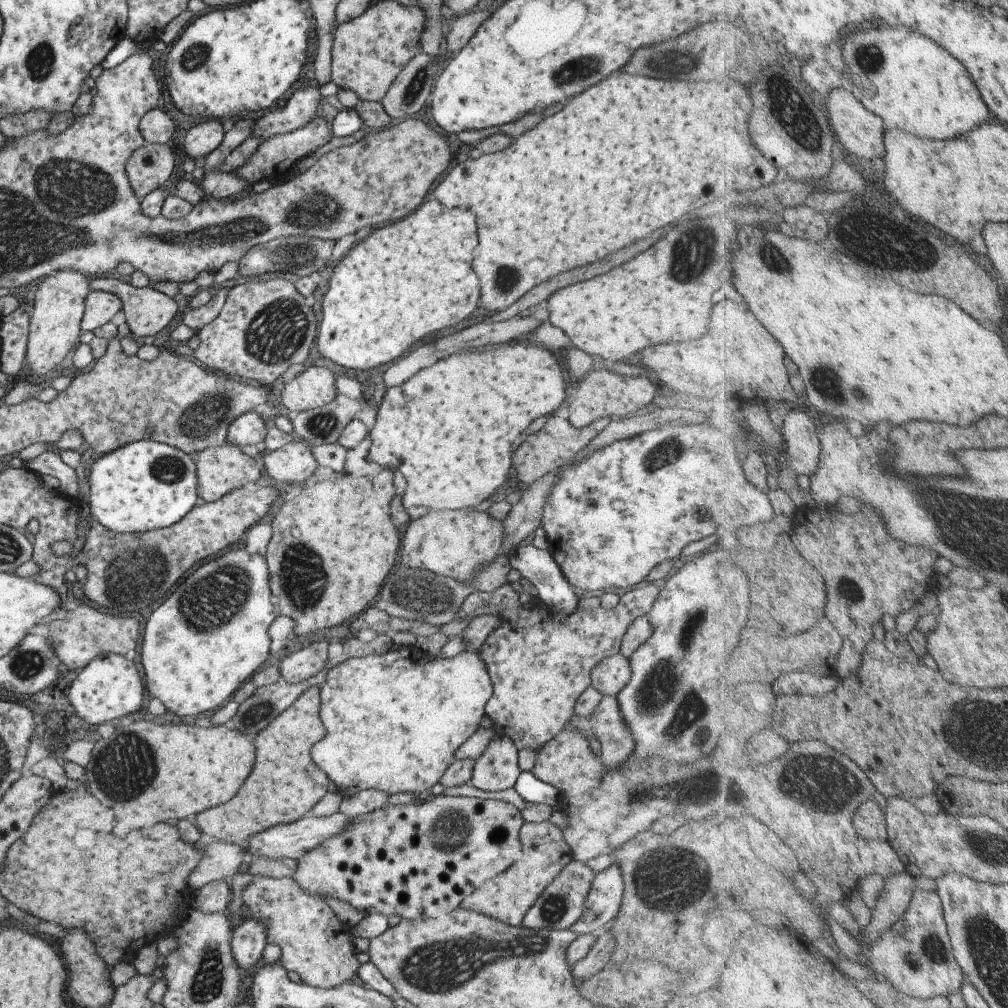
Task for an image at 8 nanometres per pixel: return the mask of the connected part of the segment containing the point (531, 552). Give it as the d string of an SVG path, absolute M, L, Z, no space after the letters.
M525 545L515 548L511 556L509 556L508 563L512 568L519 572L525 580L529 580L534 586L533 593L539 599L541 604L545 604L550 610L549 614L556 620L560 621L567 615L577 611L578 601L570 588L570 584L566 578L561 574L557 563L550 555L549 549L538 549L533 545Z

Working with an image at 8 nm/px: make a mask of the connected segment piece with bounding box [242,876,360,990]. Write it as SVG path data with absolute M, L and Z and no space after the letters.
M257 876L251 884L243 890L242 902L247 907L246 916L256 921L263 921L266 926L266 942L276 944L280 948L279 962L282 967L299 975L301 983L315 989L333 989L344 983L349 983L355 976L359 963L353 954L353 947L347 924L338 921L333 911L319 897L312 897L299 888L291 877L265 878Z

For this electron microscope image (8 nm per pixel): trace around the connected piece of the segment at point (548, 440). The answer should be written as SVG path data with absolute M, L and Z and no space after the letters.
M551 416L541 430L537 430L535 434L531 434L531 436L525 438L525 448L523 448L523 444L521 444L521 446L513 452L513 456L511 456L511 466L513 466L515 474L517 474L517 482L525 486L530 485L534 480L540 479L543 475L563 465L569 459L573 458L586 444L589 444L591 439L595 438L595 436L609 424L610 420L611 419L607 417L595 419L586 427L578 429L572 424L569 424L567 419Z

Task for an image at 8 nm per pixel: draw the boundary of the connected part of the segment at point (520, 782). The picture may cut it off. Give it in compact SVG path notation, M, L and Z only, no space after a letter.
M520 772L513 786L515 792L529 803L541 803L556 810L560 800L555 787L541 782L532 772Z

